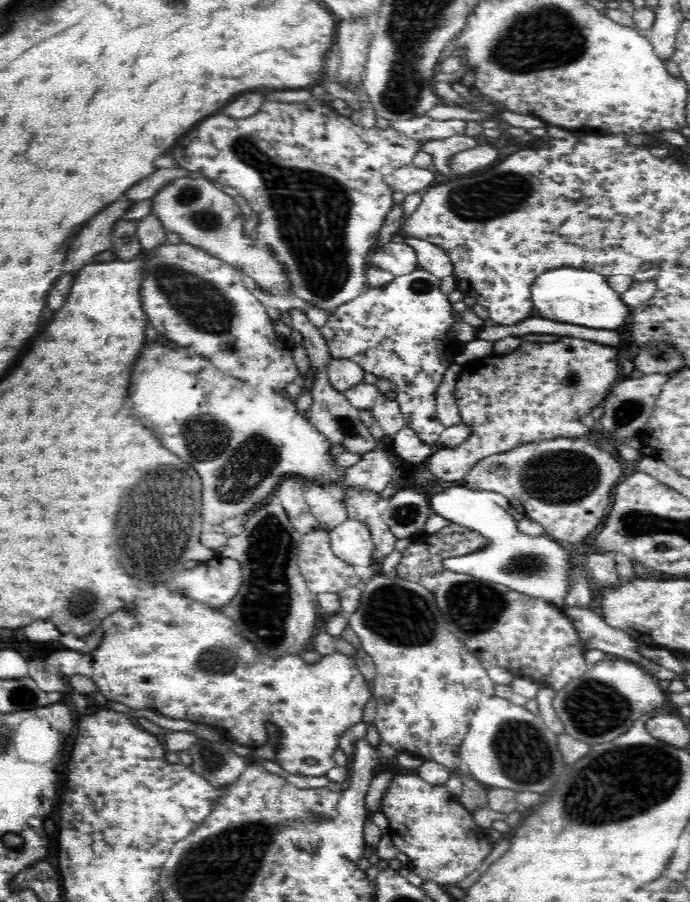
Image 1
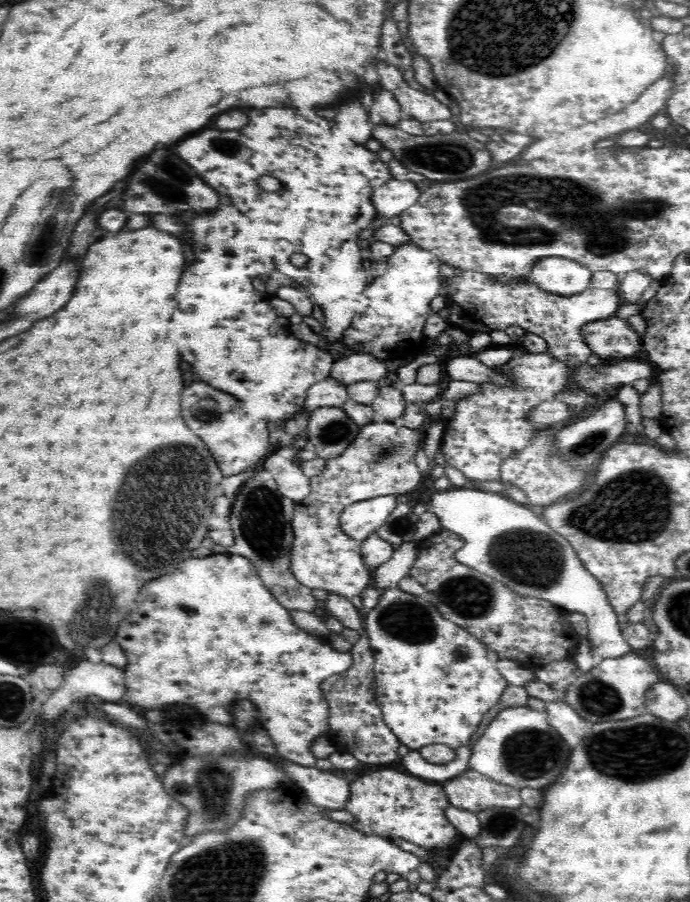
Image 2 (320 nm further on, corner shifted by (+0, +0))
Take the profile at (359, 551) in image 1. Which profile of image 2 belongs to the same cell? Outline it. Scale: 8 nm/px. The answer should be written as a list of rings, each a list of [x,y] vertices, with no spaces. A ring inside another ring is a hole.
[[[397,495],[377,496],[346,506],[340,516],[340,527],[350,537],[363,541],[374,534],[398,506]]]

